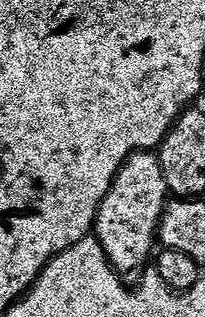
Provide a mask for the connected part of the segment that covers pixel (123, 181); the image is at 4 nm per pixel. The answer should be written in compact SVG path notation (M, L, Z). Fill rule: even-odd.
M137 151L123 161L122 168L116 173L100 205L92 232L93 238L98 240L108 261L119 275L137 276L147 270L146 262L149 259L151 262L159 242L158 222L166 211L171 195L161 169L161 161L154 151Z

